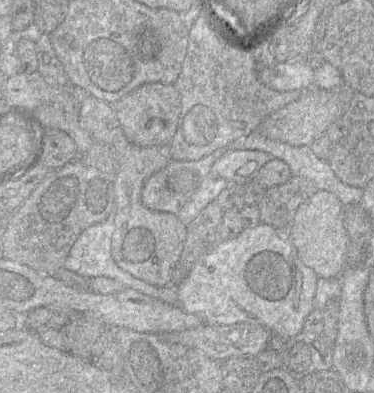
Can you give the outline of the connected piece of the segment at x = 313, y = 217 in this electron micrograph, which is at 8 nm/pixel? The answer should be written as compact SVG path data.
M318 190L302 203L296 212L290 241L300 261L312 268L320 278L340 278L346 268L349 238L343 224L343 209L344 205L336 195L329 191Z

